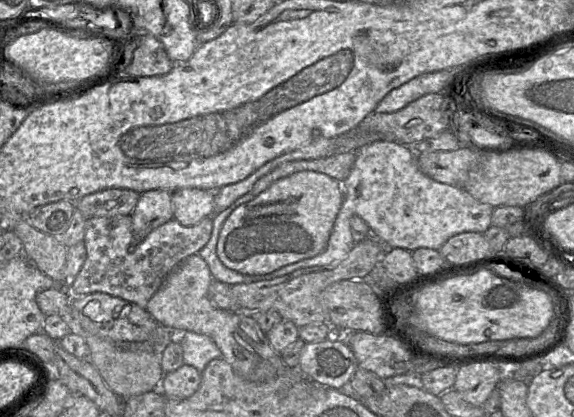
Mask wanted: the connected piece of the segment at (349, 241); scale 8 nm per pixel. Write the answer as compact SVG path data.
M376 141L359 148L353 167L342 186L342 206L327 246L317 256L283 266L265 275L245 275L227 268L216 254L219 234L230 214L255 197L250 192L238 198L219 214L211 216L211 237L197 254L207 263L214 280L232 286L270 280L297 269L324 266L344 259L356 244L356 233L350 226L353 214L363 219L370 228L370 236L378 239L387 248L402 248L411 252L422 247L439 250L454 235L464 232L484 233L492 225L493 206L478 201L461 186L440 183L423 174L418 168L418 155L413 149L399 142Z

